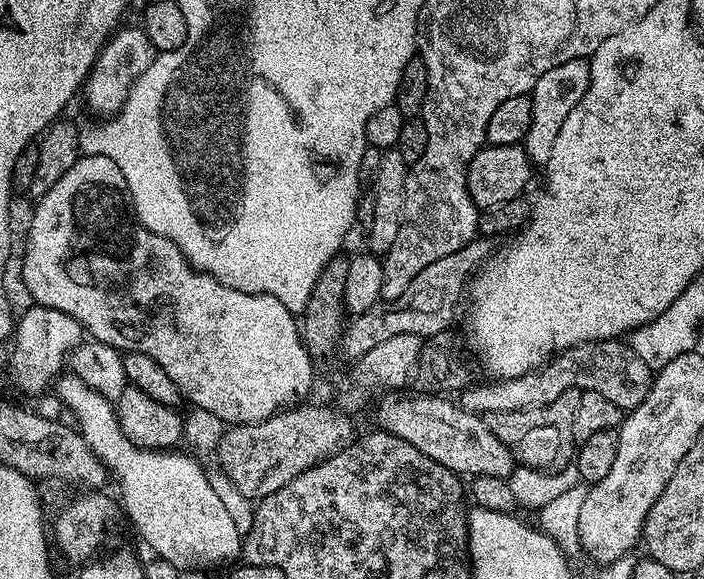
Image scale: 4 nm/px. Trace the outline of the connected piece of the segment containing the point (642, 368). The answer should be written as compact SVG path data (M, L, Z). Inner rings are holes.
M587 340L585 344L579 344L573 348L567 348L565 352L557 352L543 368L537 368L535 372L527 372L518 378L509 380L492 380L484 382L488 384L480 385L479 382L469 386L459 393L458 403L467 412L477 414L487 414L490 412L501 412L502 410L534 410L535 408L545 408L554 402L554 398L562 398L566 390L578 388L594 394L602 394L602 398L610 398L614 406L625 410L636 408L648 397L648 390L652 387L654 370L627 343L615 340Z

